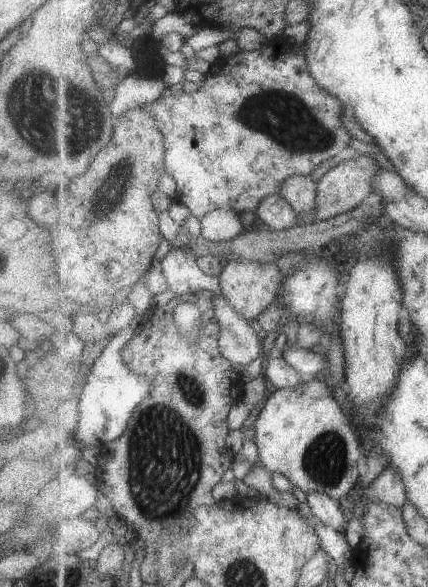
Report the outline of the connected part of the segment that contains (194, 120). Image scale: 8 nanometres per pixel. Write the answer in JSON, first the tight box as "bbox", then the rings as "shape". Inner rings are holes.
{"bbox":[144,40,353,219],"shape":[[[283,40],[268,41],[261,49],[257,51],[241,50],[236,55],[228,57],[212,67],[212,72],[208,78],[202,83],[202,88],[199,91],[189,93],[185,89],[180,91],[173,91],[171,87],[167,88],[161,97],[157,100],[147,103],[144,108],[157,119],[161,131],[167,135],[167,155],[166,167],[168,174],[173,177],[177,183],[176,197],[181,202],[189,206],[189,209],[198,218],[203,219],[205,215],[212,211],[227,209],[227,211],[237,211],[237,213],[246,213],[251,211],[257,214],[260,205],[266,197],[273,194],[281,194],[283,191],[283,183],[293,177],[293,175],[307,175],[310,176],[321,163],[325,163],[327,159],[339,155],[341,151],[345,151],[351,141],[353,135],[349,131],[349,127],[343,121],[343,115],[349,113],[343,101],[335,95],[331,95],[331,91],[327,91],[325,87],[321,87],[317,83],[317,79],[313,77],[311,69],[309,69],[309,61],[307,61],[307,46],[304,45],[298,51],[293,49],[294,45],[291,42],[286,44]]]}

